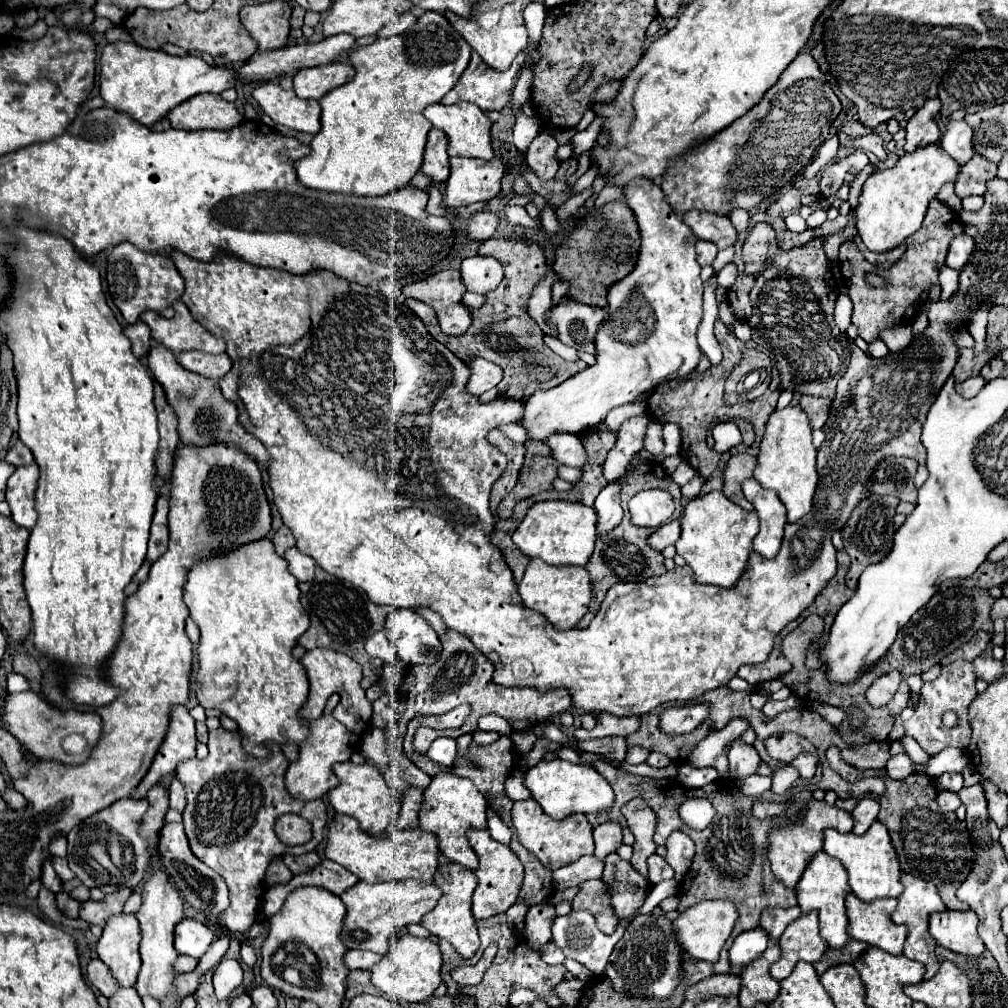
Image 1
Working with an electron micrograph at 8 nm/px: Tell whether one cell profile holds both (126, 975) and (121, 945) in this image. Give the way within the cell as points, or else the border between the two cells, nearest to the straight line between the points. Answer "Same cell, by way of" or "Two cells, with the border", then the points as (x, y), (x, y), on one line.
Same cell, by way of (130, 973)

